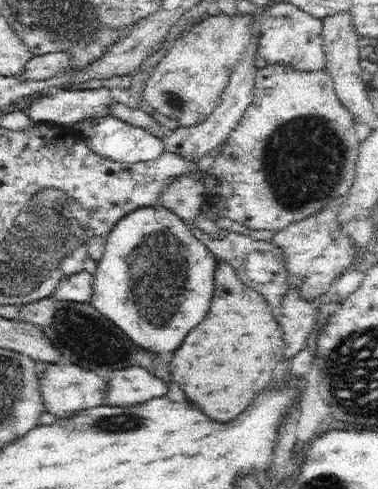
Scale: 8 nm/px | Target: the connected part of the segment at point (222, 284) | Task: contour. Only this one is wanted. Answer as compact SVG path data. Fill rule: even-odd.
M215 254L214 260L216 260L213 275L214 297L210 303L210 311L198 327L188 331L180 347L174 351L174 357L170 361L170 373L174 381L186 391L188 399L194 401L198 407L202 407L204 413L208 413L212 419L218 421L230 421L240 411L244 411L248 403L252 403L252 399L274 379L274 367L276 367L274 357L278 357L282 347L282 329L262 293L254 295L256 292L253 286L244 283L227 261Z

